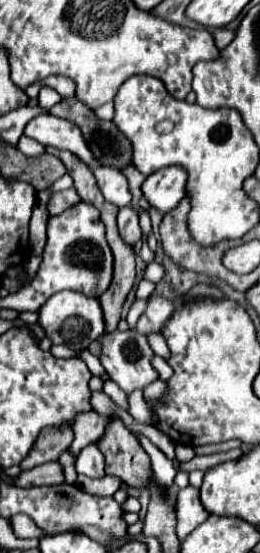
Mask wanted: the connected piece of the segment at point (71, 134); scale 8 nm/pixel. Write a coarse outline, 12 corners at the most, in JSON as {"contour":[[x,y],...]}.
{"contour":[[39,115],[23,133],[41,145],[71,151],[87,165],[93,155],[65,119]]}

